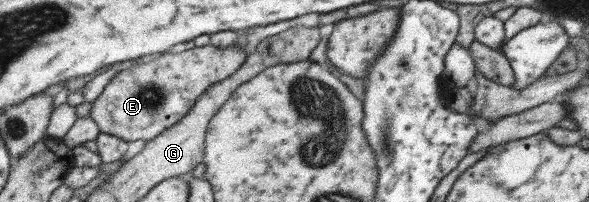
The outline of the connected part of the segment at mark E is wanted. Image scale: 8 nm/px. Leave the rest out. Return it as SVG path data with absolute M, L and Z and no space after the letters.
M235 44L228 48L216 48L216 46L200 46L192 50L184 50L178 54L158 54L149 56L141 62L134 62L130 68L118 71L105 85L100 95L91 103L89 117L96 123L100 133L120 137L126 142L133 140L152 140L186 114L195 100L215 82L228 78L242 65L245 55L242 49Z

